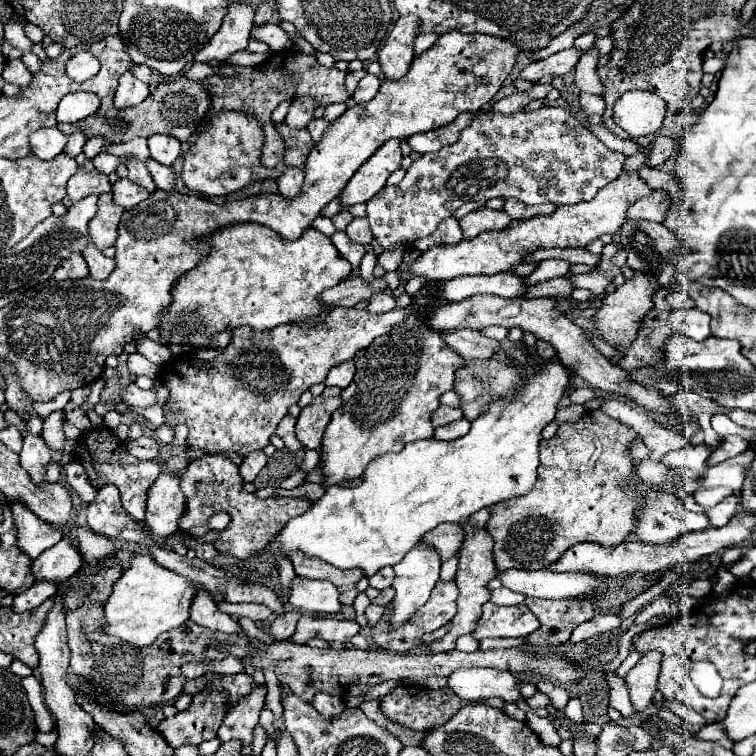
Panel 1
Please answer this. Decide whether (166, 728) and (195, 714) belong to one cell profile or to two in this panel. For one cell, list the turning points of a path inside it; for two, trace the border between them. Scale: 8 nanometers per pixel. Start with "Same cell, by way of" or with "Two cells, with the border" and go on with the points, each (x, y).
Same cell, by way of (180, 720)

